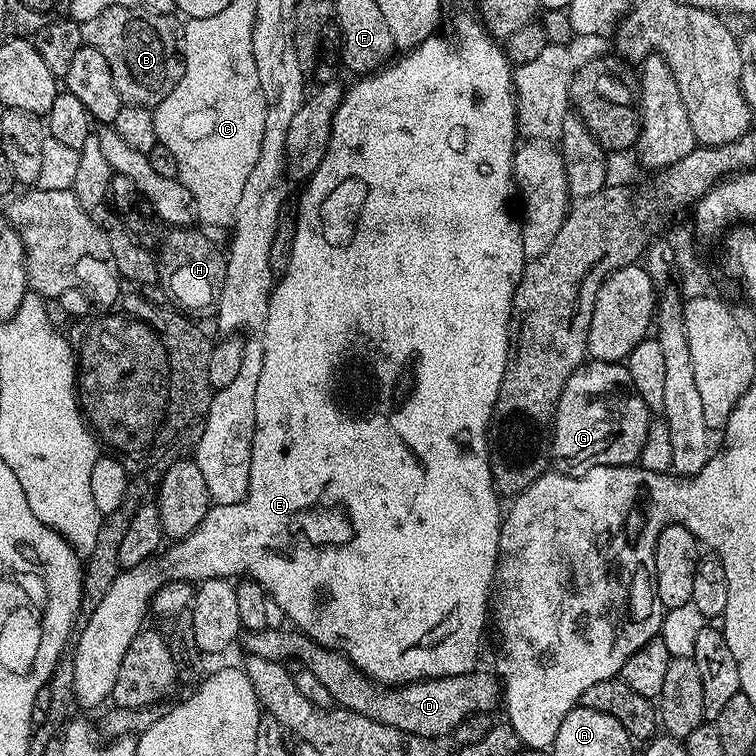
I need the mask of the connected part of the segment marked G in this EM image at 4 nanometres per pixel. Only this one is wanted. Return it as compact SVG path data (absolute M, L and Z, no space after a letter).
M585 363L574 374L570 374L556 403L556 414L551 419L551 463L564 474L579 474L594 466L636 464L639 456L644 452L644 443L648 440L648 418L650 418L649 408L639 396L627 367L623 363Z

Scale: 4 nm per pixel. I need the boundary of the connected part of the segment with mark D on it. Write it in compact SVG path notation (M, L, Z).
M288 626L282 628L267 627L253 632L241 631L238 644L244 647L243 651L250 656L281 662L297 659L304 670L310 671L322 682L323 686L326 686L330 698L339 707L348 708L350 711L362 714L374 722L382 722L386 726L394 726L398 730L418 734L427 740L444 738L440 736L451 737L453 730L458 726L458 722L462 722L479 712L485 714L495 713L495 708L498 708L502 700L502 685L491 671L488 671L488 673L473 670L457 676L438 676L435 680L416 680L413 684L401 684L399 686L378 684L362 670L358 670L358 666L354 666L354 662L350 662L350 658L345 656L344 653L335 652L333 648L322 646L318 642L314 642L305 632L293 630Z

